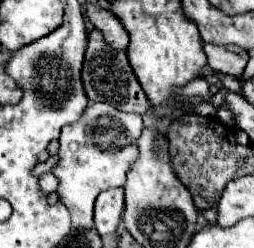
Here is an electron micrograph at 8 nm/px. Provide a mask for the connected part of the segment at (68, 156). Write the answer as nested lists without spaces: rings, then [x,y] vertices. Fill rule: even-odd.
[[[91,103],[77,123],[61,129],[59,163],[53,173],[59,179],[59,201],[69,209],[75,231],[93,229],[93,205],[97,195],[109,187],[121,187],[125,183],[127,171],[139,155],[137,139],[141,131],[141,115],[117,111],[109,103]]]

